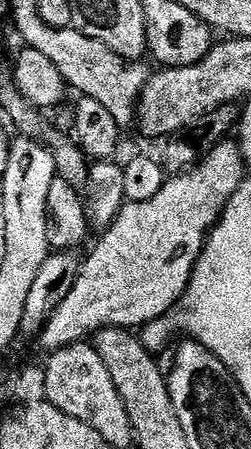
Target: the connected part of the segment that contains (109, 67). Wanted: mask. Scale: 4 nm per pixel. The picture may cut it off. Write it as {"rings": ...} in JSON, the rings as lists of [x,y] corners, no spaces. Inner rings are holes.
{"rings":[[[42,21],[36,22],[34,26],[35,35],[30,35],[26,42],[54,61],[68,88],[75,90],[76,87],[80,96],[99,101],[116,124],[123,125],[136,118],[139,97],[149,78],[149,71],[142,67],[142,62],[124,61],[95,39],[85,37],[74,29],[56,29],[54,33],[49,33],[49,27]]]}

